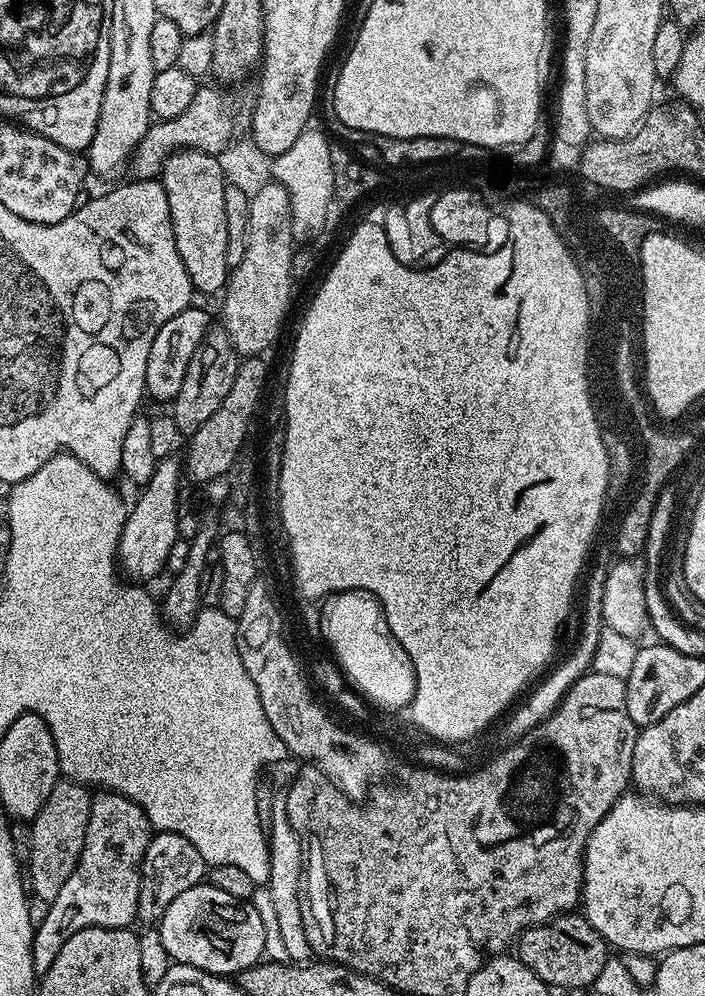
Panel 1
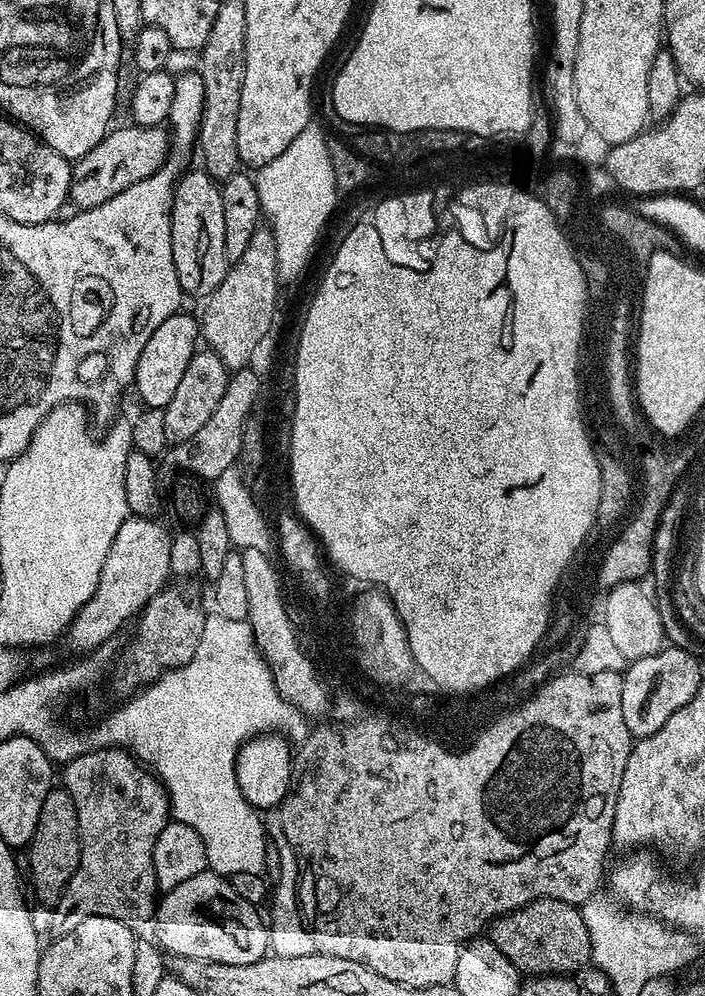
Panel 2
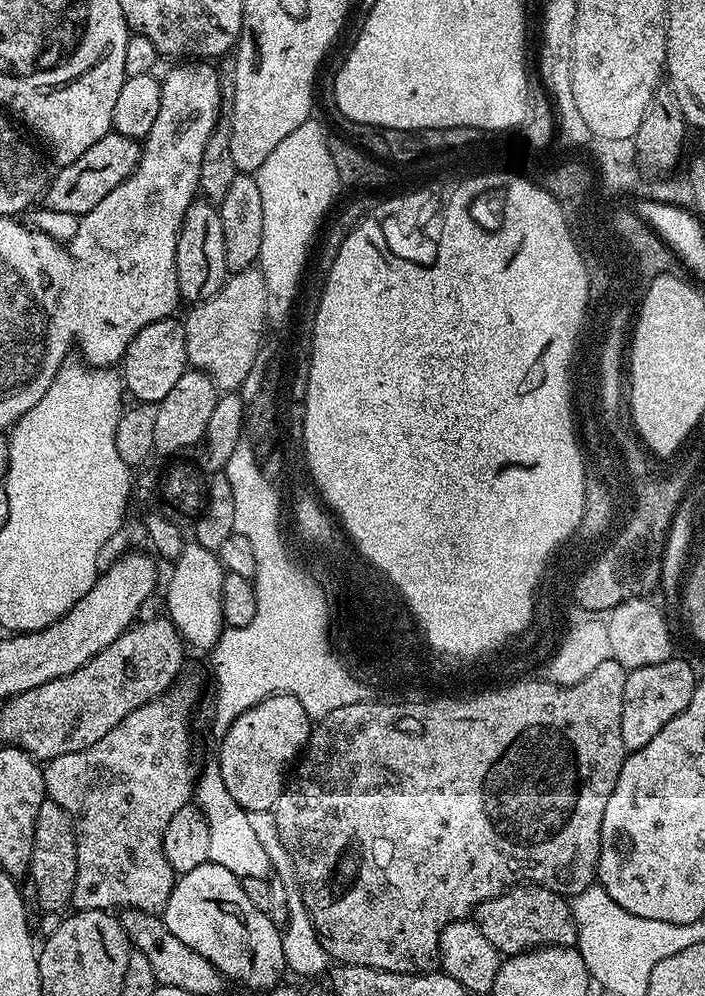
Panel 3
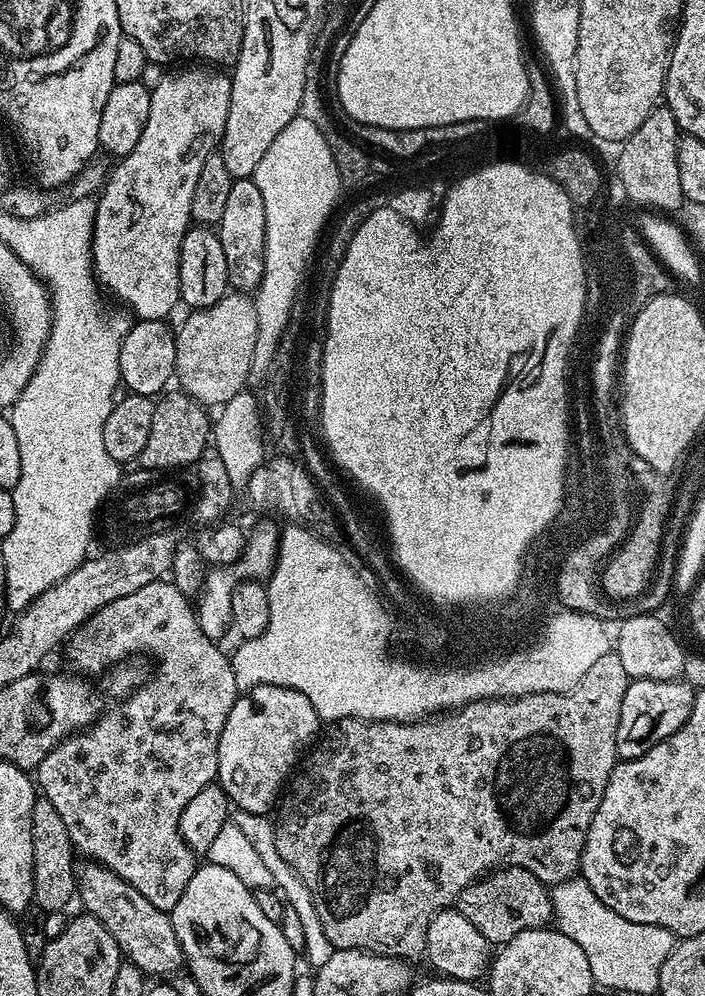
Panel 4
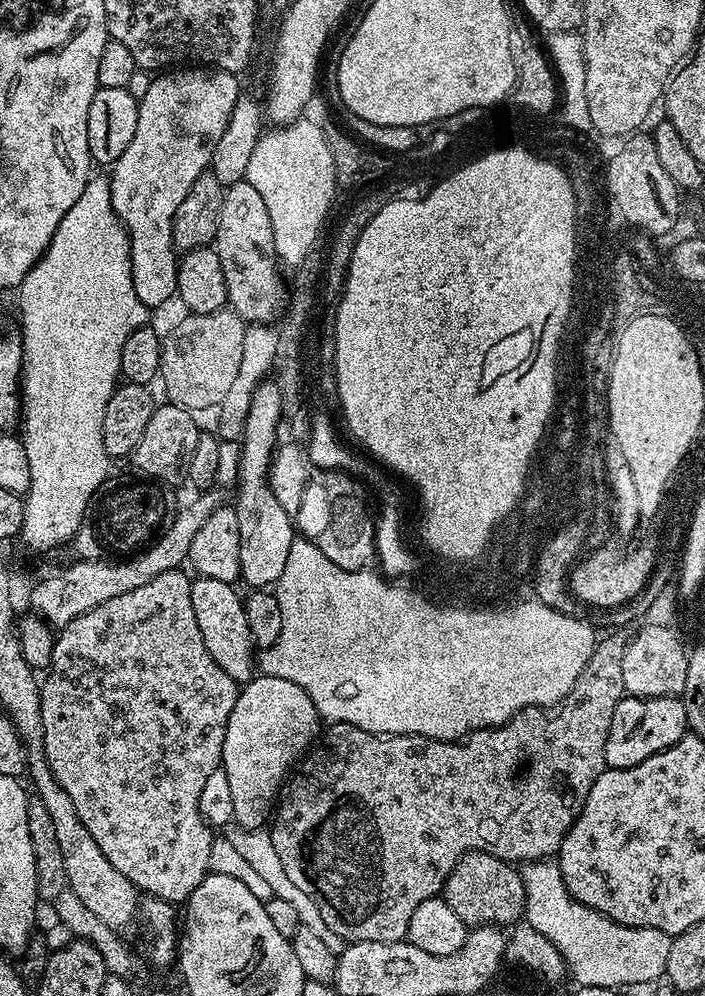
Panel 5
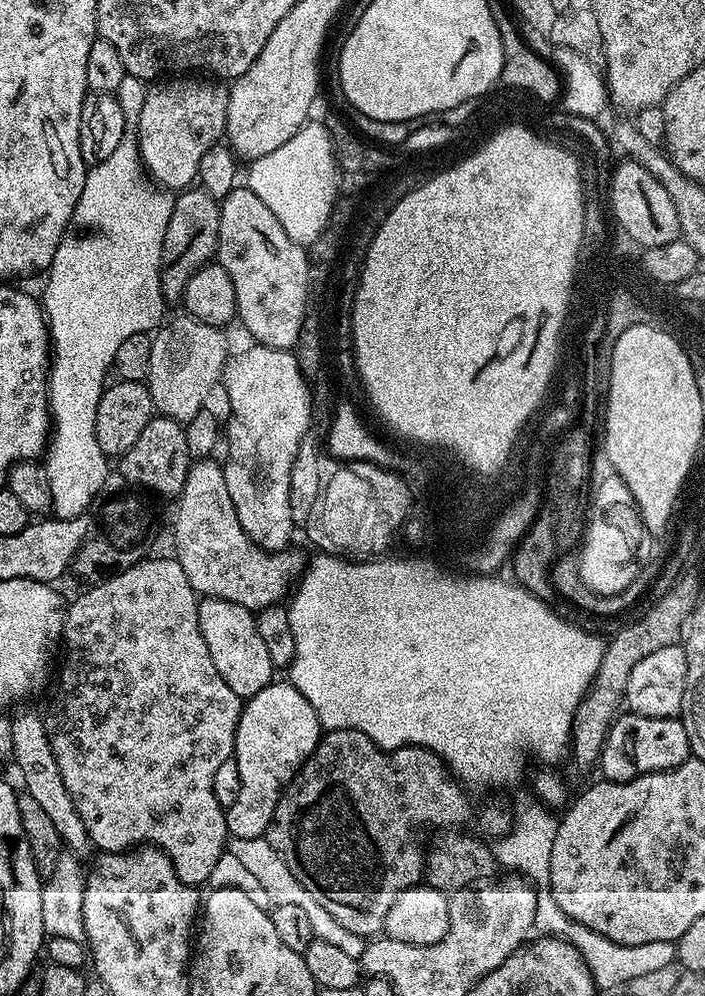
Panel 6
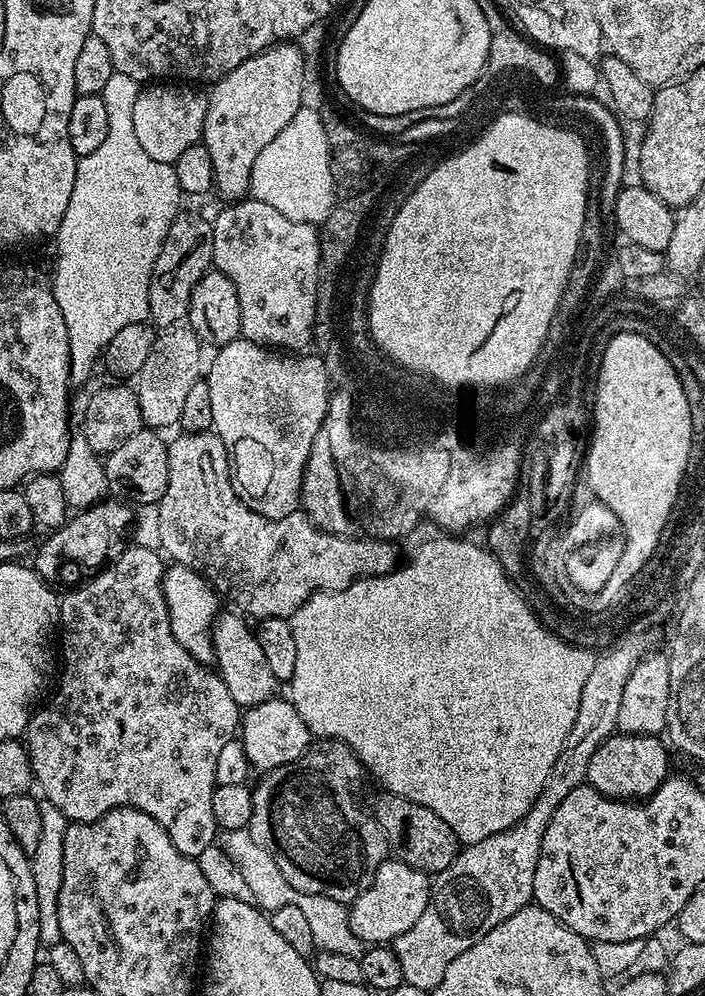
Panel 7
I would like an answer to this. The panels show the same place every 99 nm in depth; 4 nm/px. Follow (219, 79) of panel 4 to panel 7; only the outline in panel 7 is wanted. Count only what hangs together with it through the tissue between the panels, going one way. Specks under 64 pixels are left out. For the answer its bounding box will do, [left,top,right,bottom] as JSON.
[134,82,208,165]

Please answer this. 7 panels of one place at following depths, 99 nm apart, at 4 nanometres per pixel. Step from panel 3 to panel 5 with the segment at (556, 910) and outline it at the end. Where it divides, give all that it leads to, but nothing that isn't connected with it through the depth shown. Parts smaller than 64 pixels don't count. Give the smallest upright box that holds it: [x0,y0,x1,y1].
[442,852,527,926]

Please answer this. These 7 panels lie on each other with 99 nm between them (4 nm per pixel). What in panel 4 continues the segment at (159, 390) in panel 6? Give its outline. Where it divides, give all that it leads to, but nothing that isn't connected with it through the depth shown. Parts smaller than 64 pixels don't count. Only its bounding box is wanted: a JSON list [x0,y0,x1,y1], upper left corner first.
[176,291,258,406]

